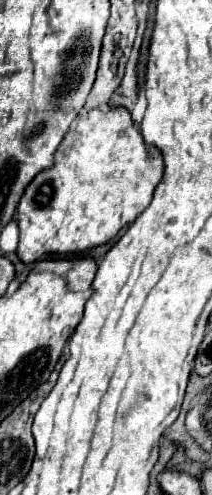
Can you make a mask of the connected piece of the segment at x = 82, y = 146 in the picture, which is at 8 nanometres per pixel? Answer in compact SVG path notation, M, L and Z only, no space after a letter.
M109 108L107 112L103 112L103 110L91 110L89 114L81 116L75 122L75 126L71 124L69 132L65 134L63 142L59 144L59 148L55 152L55 166L51 170L43 170L43 174L37 174L35 180L31 182L31 186L27 186L27 190L23 192L23 198L21 198L19 208L17 208L17 226L19 226L19 248L17 248L17 256L19 256L19 260L23 264L31 264L31 262L37 262L39 258L49 256L49 254L81 254L81 252L85 252L89 248L97 248L101 244L107 244L111 238L117 236L117 232L121 228L129 226L149 206L149 202L153 198L153 190L155 190L155 186L161 180L161 174L163 174L161 154L155 148L145 146L141 134L135 130L135 126L131 122L131 114L125 108Z

